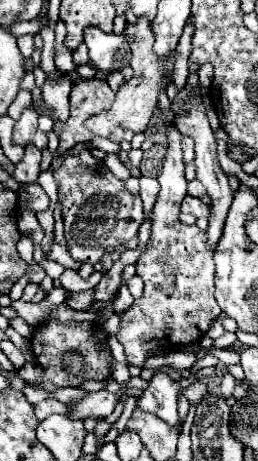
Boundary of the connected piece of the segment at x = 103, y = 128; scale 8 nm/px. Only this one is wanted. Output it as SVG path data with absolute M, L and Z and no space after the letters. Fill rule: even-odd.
M138 19L136 27L134 25L128 25L126 27L126 35L128 39L132 41L130 43L130 49L132 49L132 61L130 61L130 67L134 69L134 75L126 81L126 87L118 89L114 93L114 103L110 109L106 109L104 113L96 115L96 117L90 117L86 121L86 127L98 135L98 137L108 137L110 131L114 127L124 127L124 129L130 129L132 133L144 133L146 127L148 127L148 121L152 117L152 111L154 107L158 105L158 93L162 89L162 85L168 85L170 81L170 71L174 69L174 55L166 61L160 61L154 51L152 51L152 45L154 45L154 33L152 33L152 27L146 19ZM162 69L168 69L168 75L162 73Z

